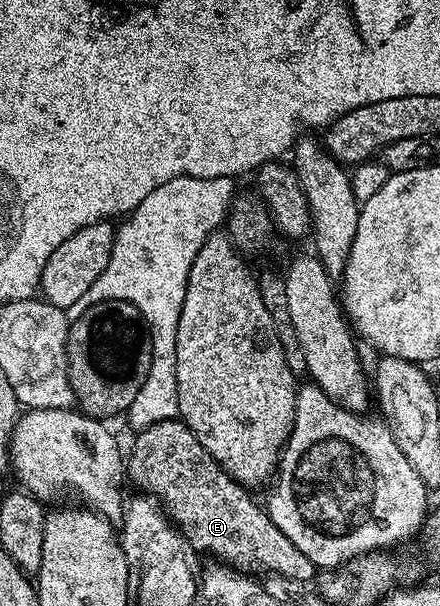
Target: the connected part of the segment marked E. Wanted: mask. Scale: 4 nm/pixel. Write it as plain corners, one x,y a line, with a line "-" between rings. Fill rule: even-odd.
177,418
154,423
151,427
140,429
135,436
125,462
128,481
132,481
138,491
155,497
163,505
168,519
196,552
205,556
209,553
212,559
243,572
257,570
262,574
285,576
300,583
316,579
315,564
309,562
309,558
305,558
305,554
301,554
301,550
280,532
268,518
266,509
252,500
252,493
224,471
186,423

